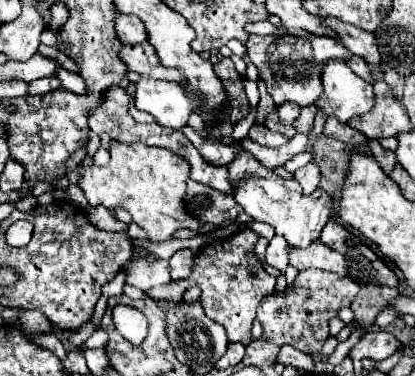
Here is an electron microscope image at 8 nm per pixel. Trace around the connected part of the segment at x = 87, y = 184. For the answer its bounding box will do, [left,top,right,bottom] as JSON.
[78,140,202,242]

